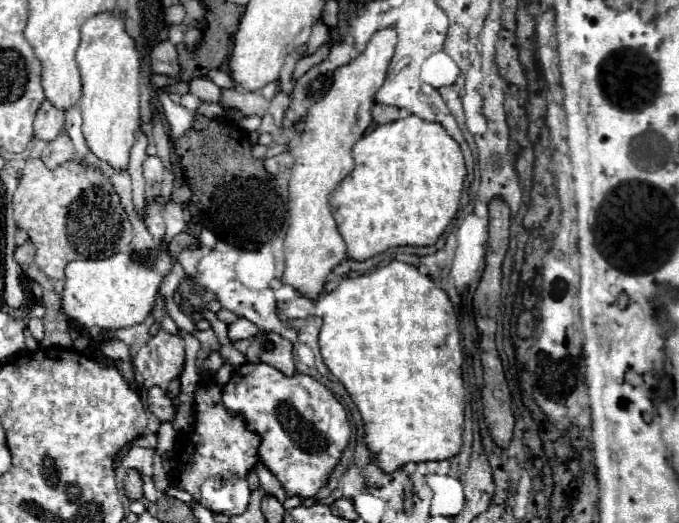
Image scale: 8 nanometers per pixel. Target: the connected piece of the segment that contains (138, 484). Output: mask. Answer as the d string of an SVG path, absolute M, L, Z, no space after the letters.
M128 470L126 478L124 478L124 494L130 500L144 498L144 492L142 492L142 474L138 470Z

